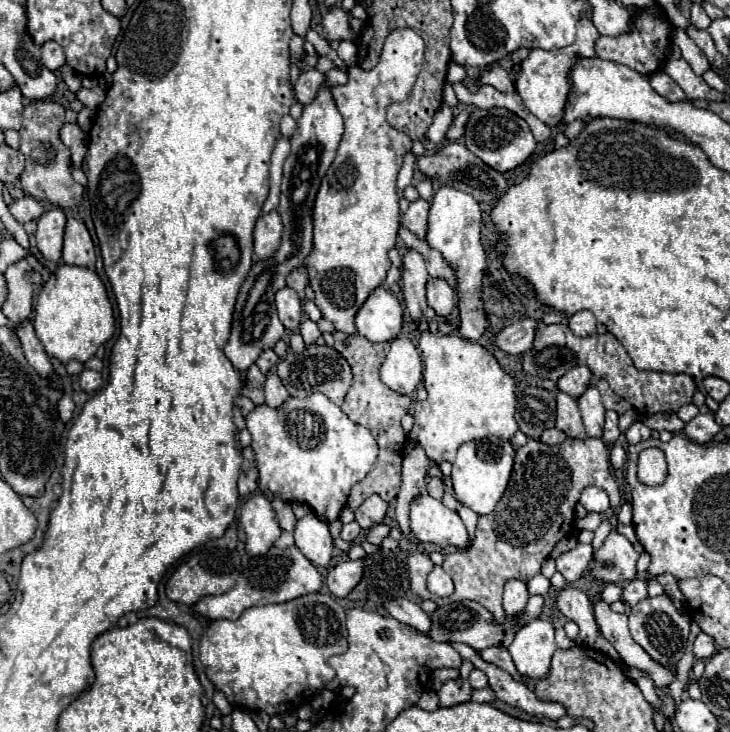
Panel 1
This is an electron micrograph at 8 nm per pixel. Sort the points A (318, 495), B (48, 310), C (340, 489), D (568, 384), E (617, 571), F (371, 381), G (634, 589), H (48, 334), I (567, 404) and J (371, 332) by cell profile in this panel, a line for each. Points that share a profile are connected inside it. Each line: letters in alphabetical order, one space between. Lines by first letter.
A C
B H
D
E
F
G
I
J

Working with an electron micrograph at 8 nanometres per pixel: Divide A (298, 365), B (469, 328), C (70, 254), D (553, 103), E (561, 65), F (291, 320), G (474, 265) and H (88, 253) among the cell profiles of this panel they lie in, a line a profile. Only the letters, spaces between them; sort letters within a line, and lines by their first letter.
A
B G
C H
D E
F

